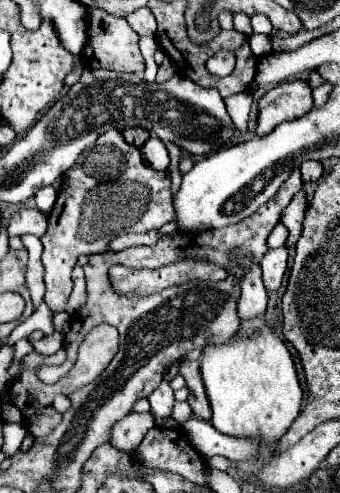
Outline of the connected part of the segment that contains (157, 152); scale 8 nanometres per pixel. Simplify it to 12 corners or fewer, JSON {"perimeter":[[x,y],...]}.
{"perimeter":[[157,135],[141,147],[143,161],[157,171],[167,171],[169,153]]}

